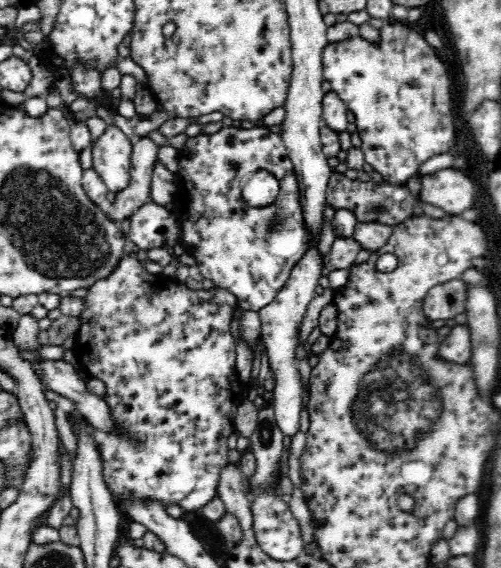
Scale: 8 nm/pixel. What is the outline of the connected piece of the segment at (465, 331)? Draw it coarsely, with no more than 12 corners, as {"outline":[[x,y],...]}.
{"outline":[[466,324],[438,341],[437,358],[467,364],[472,344]]}

